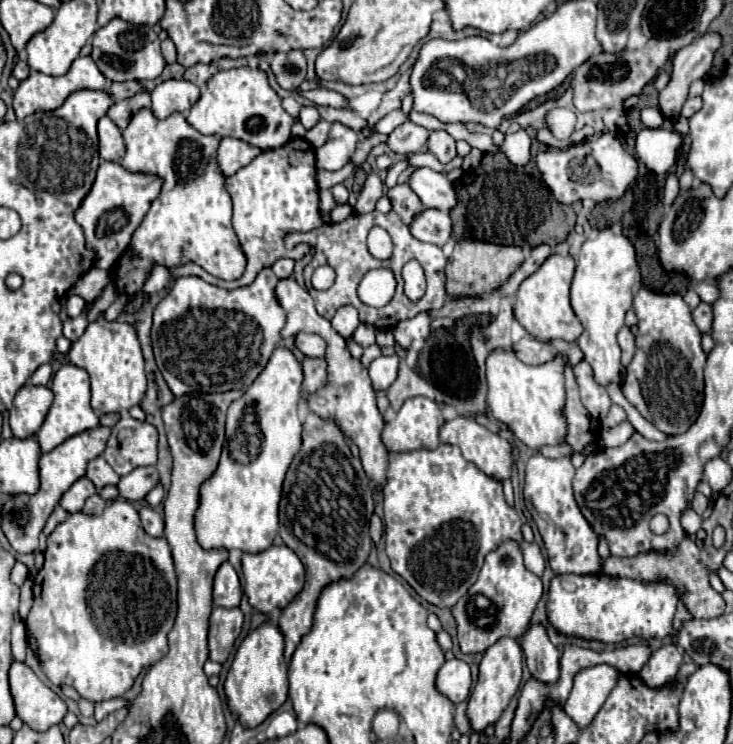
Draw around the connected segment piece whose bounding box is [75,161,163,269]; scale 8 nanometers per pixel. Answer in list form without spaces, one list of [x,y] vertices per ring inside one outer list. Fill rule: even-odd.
[[[101,161],[91,193],[75,213],[77,223],[85,231],[87,245],[97,253],[99,269],[111,269],[115,259],[119,259],[127,251],[133,231],[141,225],[145,213],[151,207],[151,201],[159,195],[161,185],[163,179],[159,175],[131,173],[117,161]],[[105,213],[107,217],[103,217]]]

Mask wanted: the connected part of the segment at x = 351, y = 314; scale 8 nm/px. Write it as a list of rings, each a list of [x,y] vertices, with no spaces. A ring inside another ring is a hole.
[[[353,305],[339,307],[339,309],[337,309],[337,313],[335,313],[335,317],[331,319],[331,325],[333,325],[333,329],[335,329],[341,337],[349,339],[349,337],[355,333],[357,325],[359,325],[357,309],[355,309]]]

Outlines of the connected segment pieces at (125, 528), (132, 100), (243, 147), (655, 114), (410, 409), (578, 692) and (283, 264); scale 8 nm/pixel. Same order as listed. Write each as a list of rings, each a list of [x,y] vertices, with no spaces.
[[[115,499],[111,501],[101,515],[83,515],[83,513],[73,513],[67,517],[65,523],[61,523],[49,537],[47,537],[47,551],[45,551],[45,565],[35,577],[33,585],[33,607],[27,617],[27,629],[37,641],[37,651],[35,657],[43,669],[43,673],[49,677],[51,683],[55,685],[71,685],[79,697],[87,701],[105,701],[113,697],[121,697],[125,691],[131,689],[135,677],[151,663],[159,661],[161,657],[167,655],[167,633],[171,631],[177,615],[177,579],[175,579],[175,569],[173,569],[173,557],[171,549],[167,545],[167,539],[155,539],[145,533],[141,527],[141,519],[137,513],[137,507],[131,501],[125,499]]]
[[[139,91],[137,95],[129,97],[129,99],[123,99],[123,101],[117,101],[113,103],[113,107],[109,107],[107,115],[115,121],[115,125],[123,131],[129,123],[129,119],[141,109],[141,107],[149,107],[151,103],[151,97],[147,91]]]
[[[223,137],[219,141],[219,149],[217,149],[217,165],[219,165],[221,175],[229,177],[229,175],[237,173],[241,167],[251,163],[259,153],[261,153],[259,147],[253,147],[245,141],[239,141],[233,137]]]
[[[647,107],[641,111],[641,121],[647,125],[647,127],[661,127],[663,125],[663,115],[657,111],[657,109]]]
[[[413,397],[403,403],[403,407],[397,411],[397,415],[385,423],[383,429],[383,443],[387,451],[403,453],[403,451],[415,451],[415,449],[435,449],[439,441],[439,427],[445,423],[443,413],[439,405],[427,397]]]
[[[597,665],[579,671],[575,675],[571,695],[563,705],[565,713],[579,727],[587,727],[593,721],[593,715],[597,715],[597,711],[605,703],[611,689],[615,687],[619,675],[621,673],[609,665]]]
[[[279,259],[271,269],[277,275],[277,279],[287,279],[293,273],[293,259]]]

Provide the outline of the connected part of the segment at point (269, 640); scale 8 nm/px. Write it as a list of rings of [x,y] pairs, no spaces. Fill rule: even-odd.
[[[263,623],[239,645],[225,679],[225,693],[231,711],[243,727],[257,727],[265,717],[279,709],[287,699],[287,661],[283,657],[283,633],[273,623]]]

